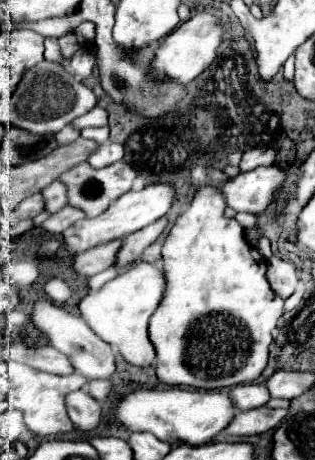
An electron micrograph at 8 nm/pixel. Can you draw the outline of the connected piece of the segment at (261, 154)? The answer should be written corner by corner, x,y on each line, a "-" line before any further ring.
257,147
257,149
251,149
251,151
247,151
243,155
241,171
251,171
251,169
261,167
261,165
273,165
277,153
279,153
279,147

